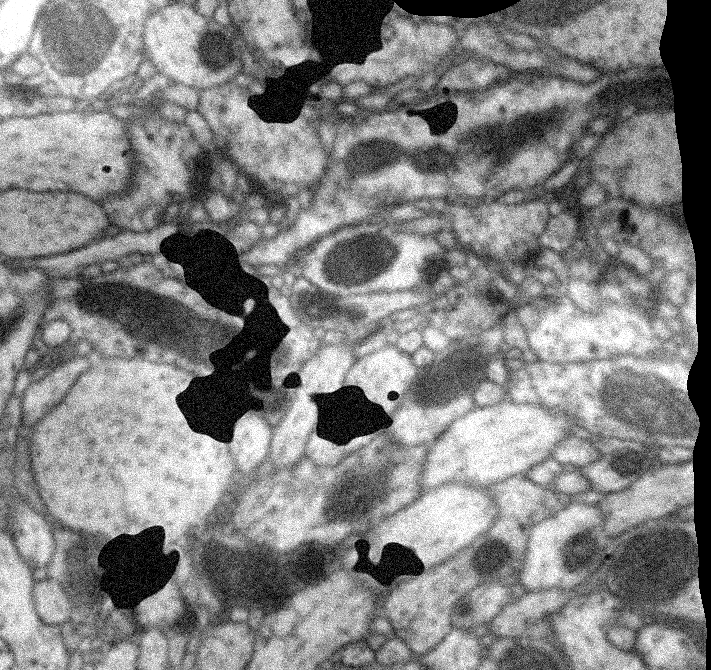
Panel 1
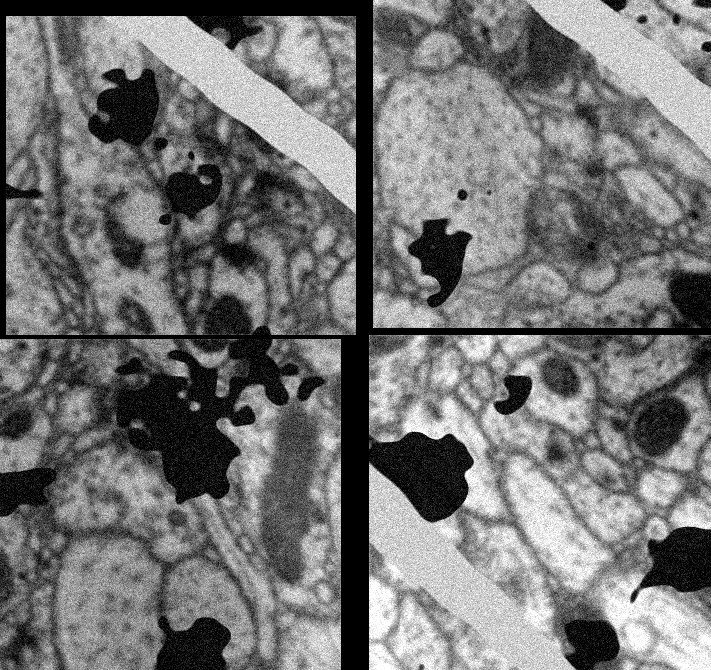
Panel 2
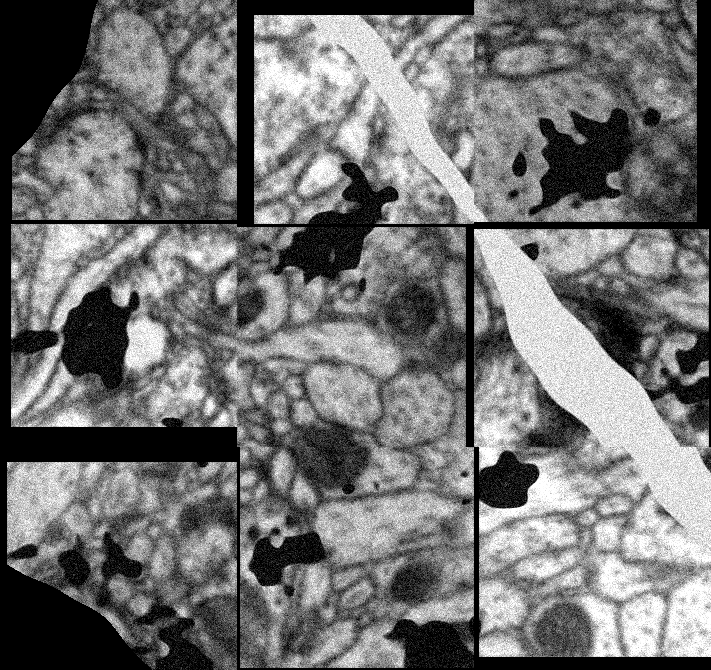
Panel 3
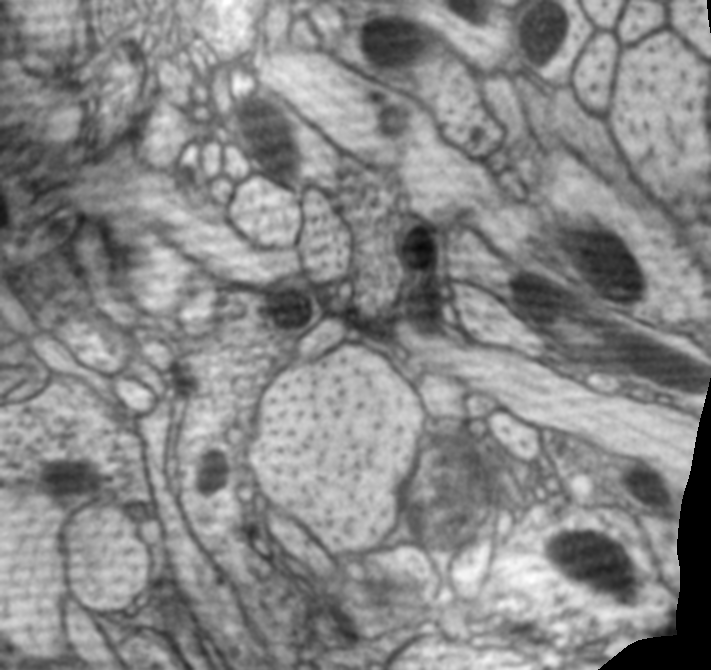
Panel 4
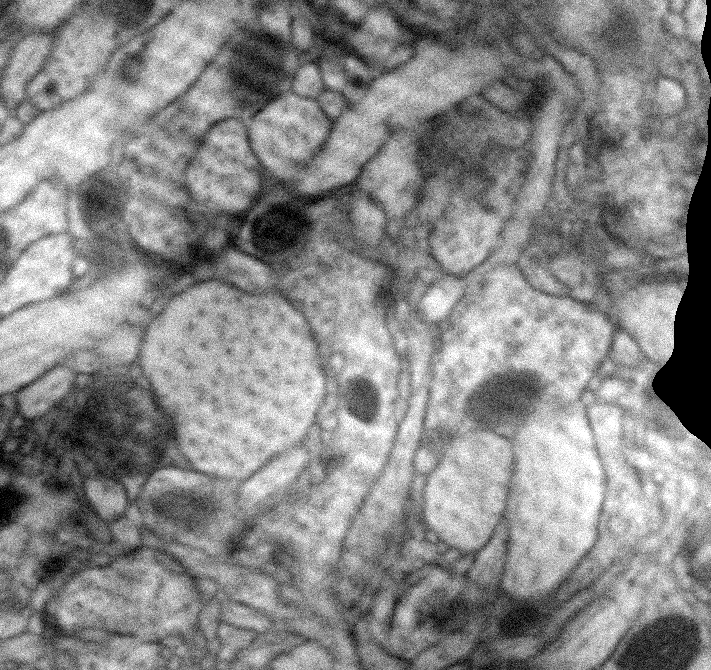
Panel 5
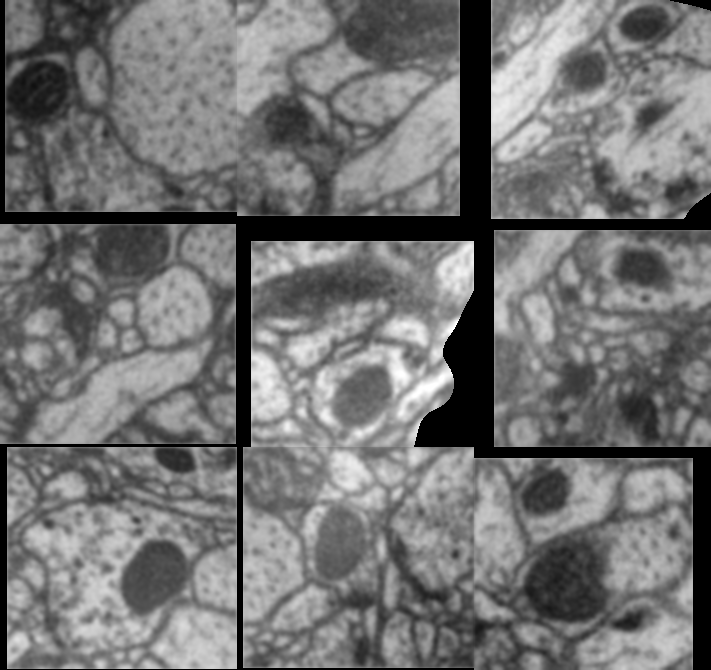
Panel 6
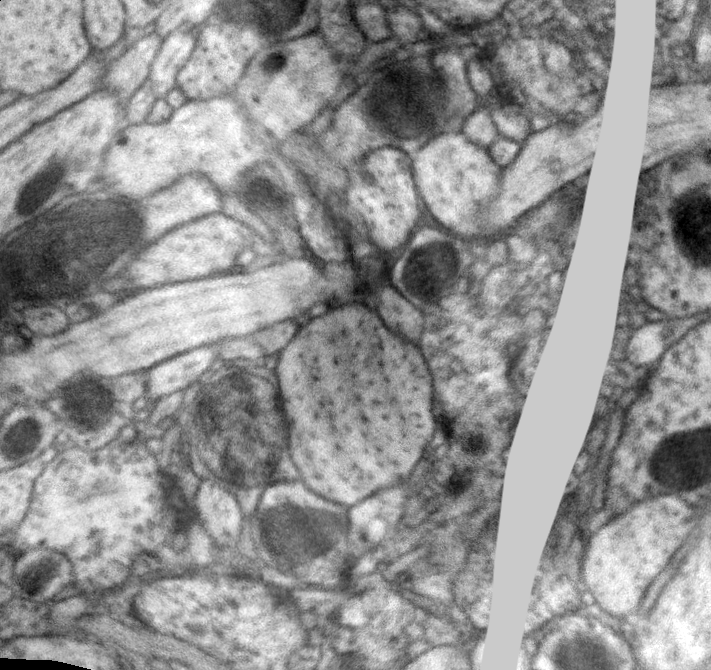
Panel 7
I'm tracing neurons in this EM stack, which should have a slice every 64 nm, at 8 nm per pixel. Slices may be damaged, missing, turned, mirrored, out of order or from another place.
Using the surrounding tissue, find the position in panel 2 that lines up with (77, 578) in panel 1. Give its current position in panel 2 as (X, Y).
(571, 240)

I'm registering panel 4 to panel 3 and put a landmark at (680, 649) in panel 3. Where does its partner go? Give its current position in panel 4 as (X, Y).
(635, 60)

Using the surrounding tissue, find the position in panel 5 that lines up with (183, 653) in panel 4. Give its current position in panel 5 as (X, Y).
(399, 588)

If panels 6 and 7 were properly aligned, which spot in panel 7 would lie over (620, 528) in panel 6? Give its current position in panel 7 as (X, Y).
(211, 28)

